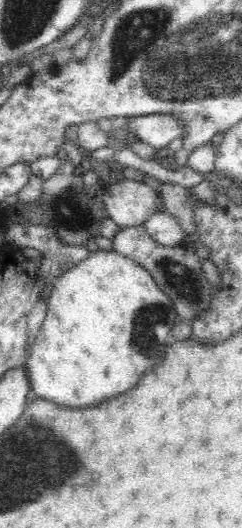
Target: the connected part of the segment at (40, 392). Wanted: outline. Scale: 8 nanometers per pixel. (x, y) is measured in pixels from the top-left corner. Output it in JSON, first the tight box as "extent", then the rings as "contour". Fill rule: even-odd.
{"extent":[24,250,178,406],"contour":[[[114,250],[90,252],[85,260],[59,274],[46,303],[45,320],[24,364],[34,395],[58,406],[92,406],[132,389],[151,368],[150,365],[154,365],[154,361],[158,363],[158,357],[163,357],[171,327],[178,320],[170,298],[158,288],[146,269]]]}

